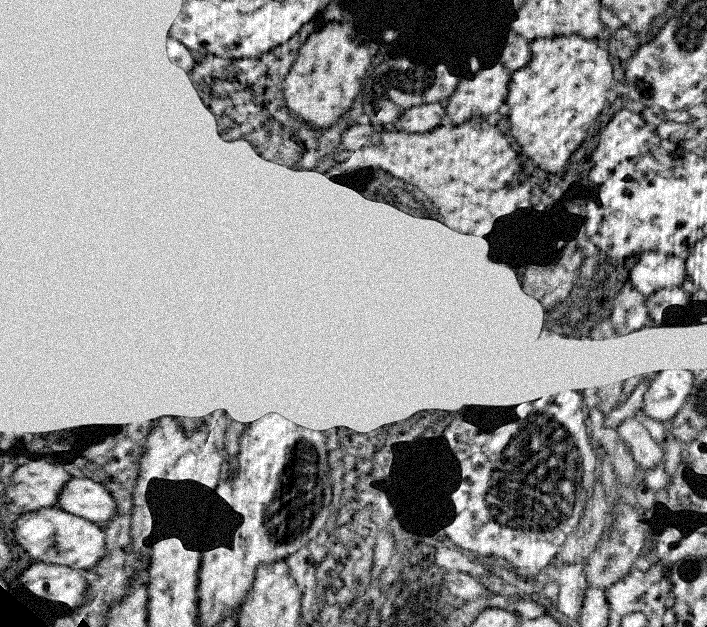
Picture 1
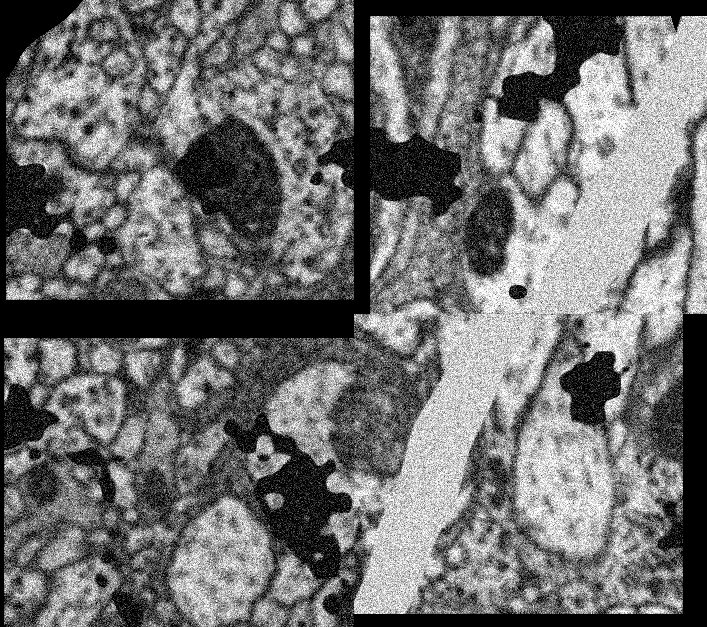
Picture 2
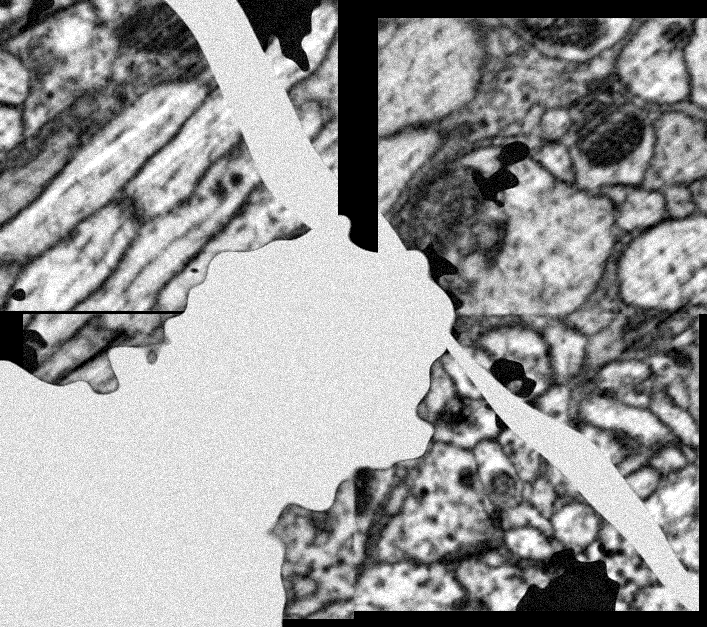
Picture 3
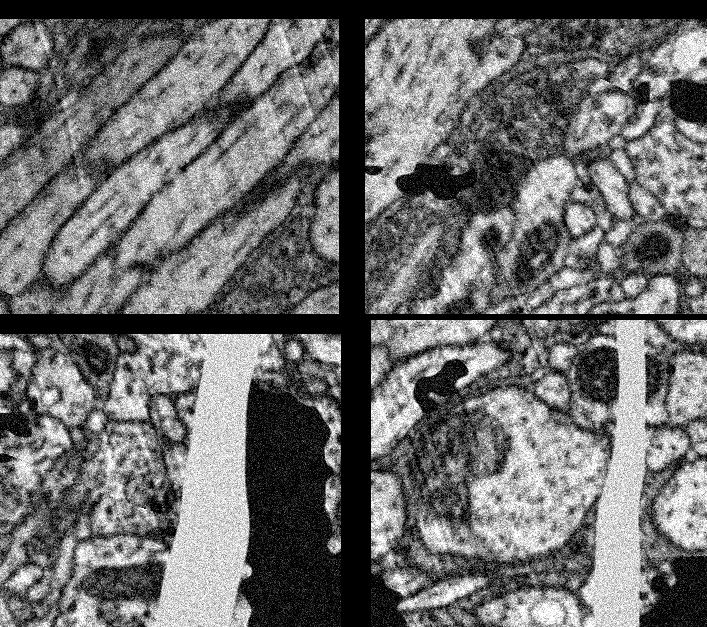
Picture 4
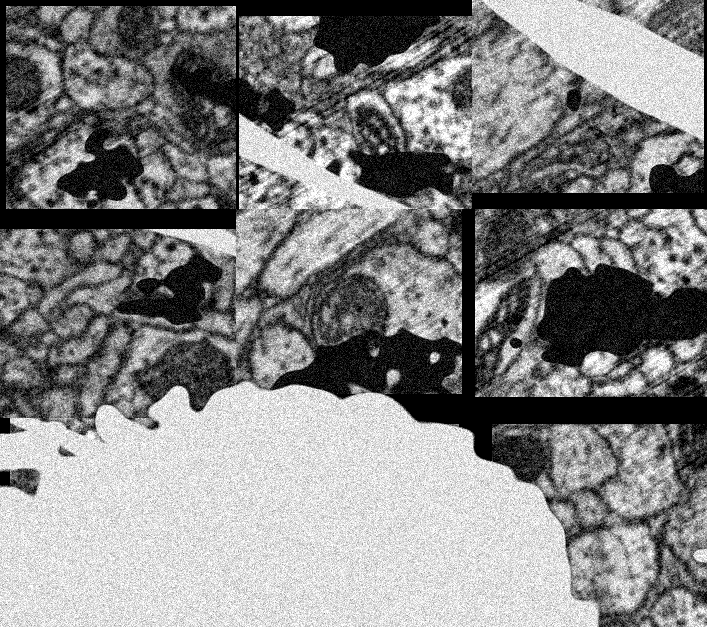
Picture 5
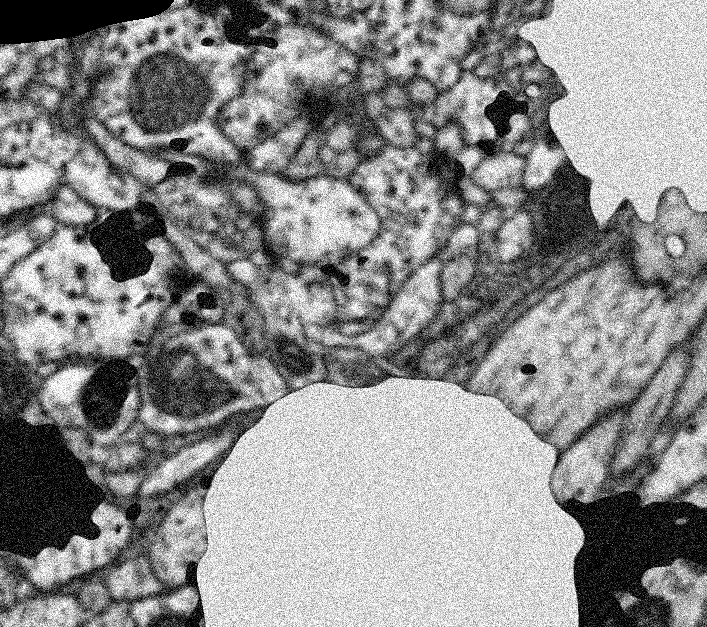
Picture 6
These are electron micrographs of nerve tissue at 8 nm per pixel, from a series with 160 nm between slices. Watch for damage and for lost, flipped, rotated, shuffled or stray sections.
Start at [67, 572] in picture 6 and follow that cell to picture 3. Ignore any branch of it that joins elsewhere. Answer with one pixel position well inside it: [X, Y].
[682, 264]

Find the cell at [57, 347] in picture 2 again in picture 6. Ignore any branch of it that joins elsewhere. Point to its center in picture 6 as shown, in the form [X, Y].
[70, 209]

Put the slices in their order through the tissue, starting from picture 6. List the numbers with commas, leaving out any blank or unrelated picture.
6, 5, 4, 3, 2, 1

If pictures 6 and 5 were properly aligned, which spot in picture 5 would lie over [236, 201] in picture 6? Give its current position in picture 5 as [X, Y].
[132, 275]

